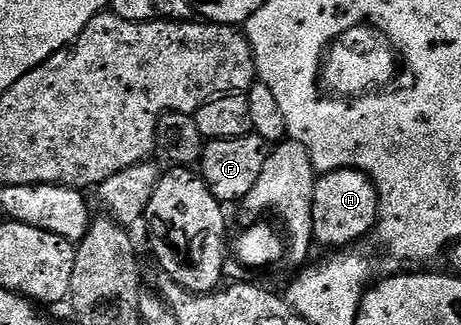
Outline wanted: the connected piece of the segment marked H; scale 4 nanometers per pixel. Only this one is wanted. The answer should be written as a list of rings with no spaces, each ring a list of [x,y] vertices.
[[[344,167],[338,171],[324,172],[314,182],[313,204],[311,205],[313,238],[325,247],[345,249],[356,239],[372,232],[377,226],[377,190],[362,171]]]

